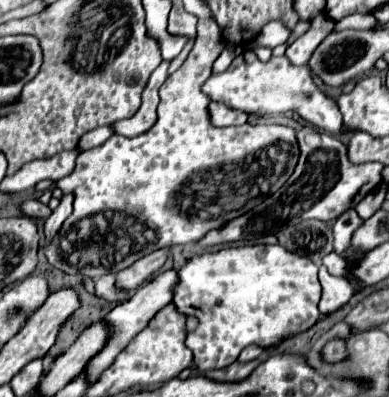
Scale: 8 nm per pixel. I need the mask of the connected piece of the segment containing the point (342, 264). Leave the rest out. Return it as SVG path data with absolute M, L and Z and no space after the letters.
M336 252L326 254L326 256L322 258L322 264L324 264L324 266L328 268L328 272L334 274L334 276L344 276L346 270L348 270L348 262L346 262L344 258L338 258Z

